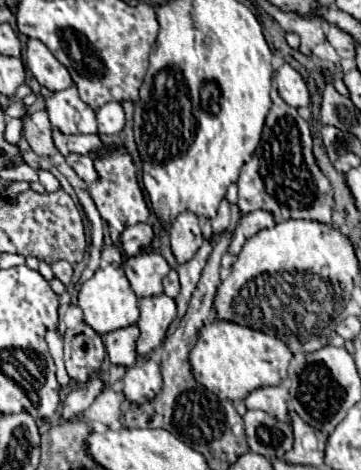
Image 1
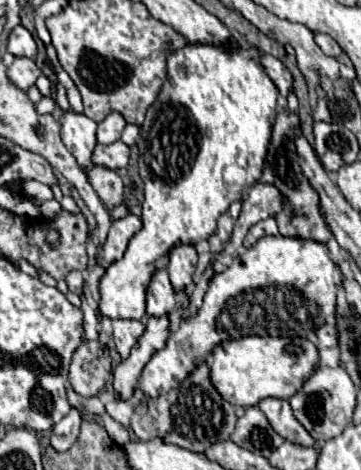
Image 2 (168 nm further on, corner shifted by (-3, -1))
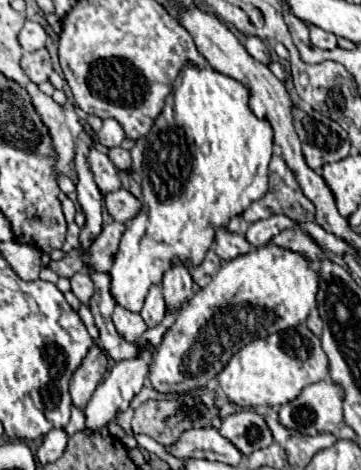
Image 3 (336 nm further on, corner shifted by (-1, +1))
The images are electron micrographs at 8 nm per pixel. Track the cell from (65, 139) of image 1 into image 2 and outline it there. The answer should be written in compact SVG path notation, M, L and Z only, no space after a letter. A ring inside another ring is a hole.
M112 142L112 144L96 144L92 152L92 162L106 166L110 170L124 168L128 164L130 148L124 142Z

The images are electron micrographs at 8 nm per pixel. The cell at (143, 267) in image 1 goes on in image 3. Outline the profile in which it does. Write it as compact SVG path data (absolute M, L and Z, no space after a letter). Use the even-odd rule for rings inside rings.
M152 286L148 296L146 296L146 302L144 302L144 308L140 310L140 316L144 318L146 326L148 328L154 328L162 322L166 314L166 306L164 306L164 296L162 296L162 288L160 286Z

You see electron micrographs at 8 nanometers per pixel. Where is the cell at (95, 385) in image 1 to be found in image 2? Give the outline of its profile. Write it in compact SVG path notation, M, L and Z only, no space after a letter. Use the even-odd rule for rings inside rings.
M70 408L68 416L64 416L54 428L52 428L52 438L50 438L50 444L56 448L56 450L68 450L78 434L80 434L80 410L78 408Z

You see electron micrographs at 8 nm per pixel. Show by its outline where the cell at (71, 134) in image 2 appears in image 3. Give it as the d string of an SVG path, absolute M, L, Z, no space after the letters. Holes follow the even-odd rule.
M92 148L90 156L90 168L92 168L92 174L96 178L96 184L100 188L102 194L108 194L108 192L114 192L120 188L120 178L118 178L118 170L116 166L110 162L108 156L100 154L98 150Z

